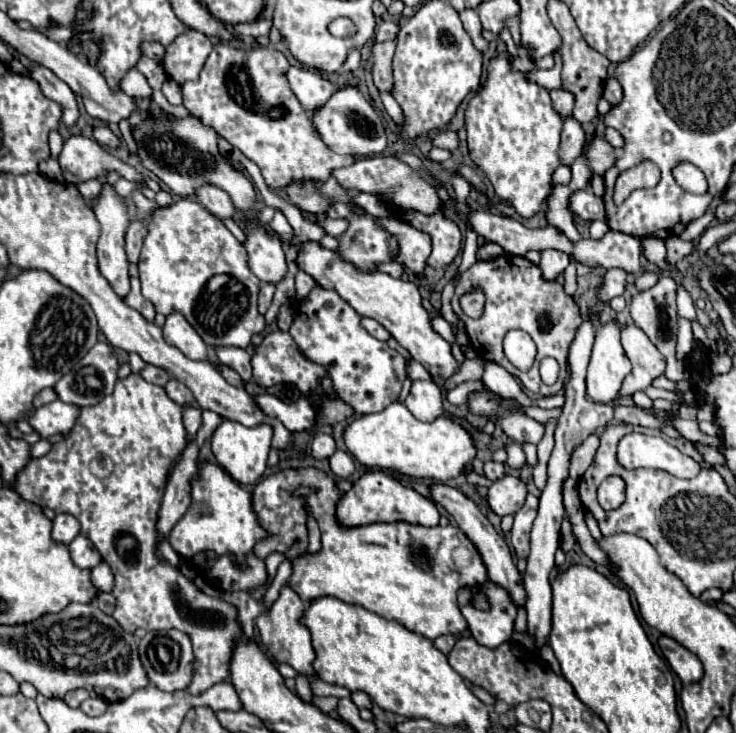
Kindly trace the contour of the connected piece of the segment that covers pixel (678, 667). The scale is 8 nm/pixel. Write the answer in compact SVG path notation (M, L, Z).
M667 635L659 637L659 647L661 647L665 659L669 661L671 669L679 675L679 679L683 683L693 683L693 681L701 679L703 665L689 649L685 649L683 645L679 645L675 639L671 639Z

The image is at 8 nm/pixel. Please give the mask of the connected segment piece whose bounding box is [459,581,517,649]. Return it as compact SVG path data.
M489 581L485 583L485 593L489 595L491 601L489 611L477 611L471 605L469 589L463 589L459 593L459 603L469 623L473 639L487 649L497 649L499 645L507 643L513 635L513 621L517 615L517 607L509 601L509 597L505 595L505 591L501 591L501 587L493 587L493 583Z

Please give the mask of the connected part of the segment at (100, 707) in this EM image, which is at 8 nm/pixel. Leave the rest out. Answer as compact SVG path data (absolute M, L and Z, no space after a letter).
M89 697L79 705L79 709L85 711L87 715L101 715L107 709L107 701L103 701L101 697Z

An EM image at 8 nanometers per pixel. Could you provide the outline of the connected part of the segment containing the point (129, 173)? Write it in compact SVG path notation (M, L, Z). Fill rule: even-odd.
M71 135L65 141L63 151L59 153L59 165L73 183L97 179L109 171L117 171L121 177L125 177L133 183L145 183L153 191L159 191L157 181L143 175L129 163L123 163L113 153L105 151L97 141L87 139L83 135Z

